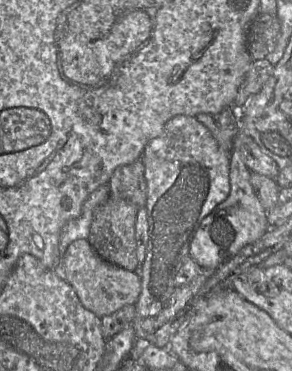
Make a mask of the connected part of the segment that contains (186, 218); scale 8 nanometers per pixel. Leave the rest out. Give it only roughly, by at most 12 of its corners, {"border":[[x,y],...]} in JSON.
{"border":[[178,115],[143,151],[148,243],[136,318],[176,289],[230,153]]}

